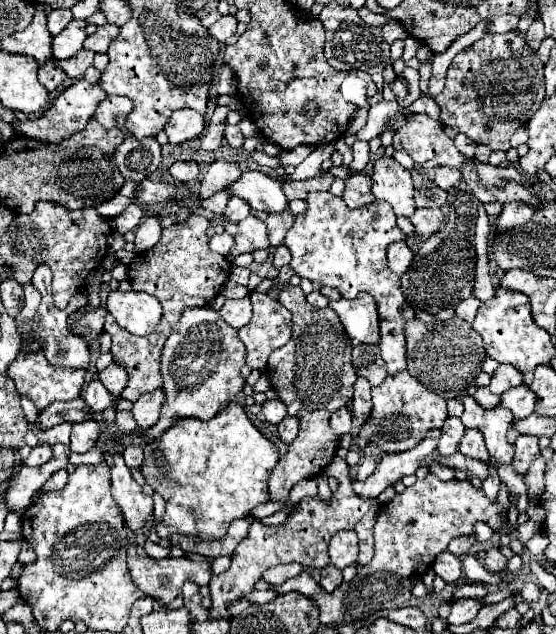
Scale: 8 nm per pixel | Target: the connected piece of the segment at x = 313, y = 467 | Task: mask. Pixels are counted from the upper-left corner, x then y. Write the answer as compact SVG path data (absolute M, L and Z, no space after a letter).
M301 287L283 289L279 293L279 301L293 313L293 335L287 345L283 345L281 349L271 353L269 363L267 363L267 375L269 375L273 389L277 391L277 397L287 405L287 415L293 415L299 419L299 435L295 437L295 441L289 445L287 453L277 461L277 467L269 475L269 499L271 501L287 501L289 491L295 483L319 475L325 469L325 465L331 463L331 459L335 457L335 449L339 447L339 437L329 427L329 419L331 419L333 411L337 411L339 407L345 407L351 401L353 385L357 381L357 371L351 363L353 345L351 345L345 329L341 327L337 313L333 313L331 307L325 307L325 309L309 307Z

